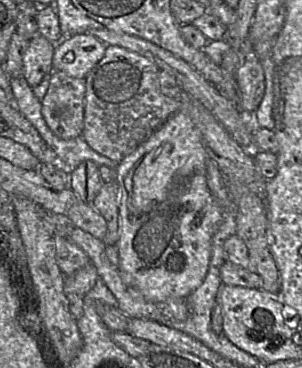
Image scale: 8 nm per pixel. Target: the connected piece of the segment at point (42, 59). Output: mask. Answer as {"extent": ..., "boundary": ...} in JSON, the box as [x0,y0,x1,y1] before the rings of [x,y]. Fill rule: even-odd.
{"extent":[22,35,55,89],"boundary":[[[42,35],[34,36],[23,56],[22,77],[33,89],[52,72],[55,45]]]}

